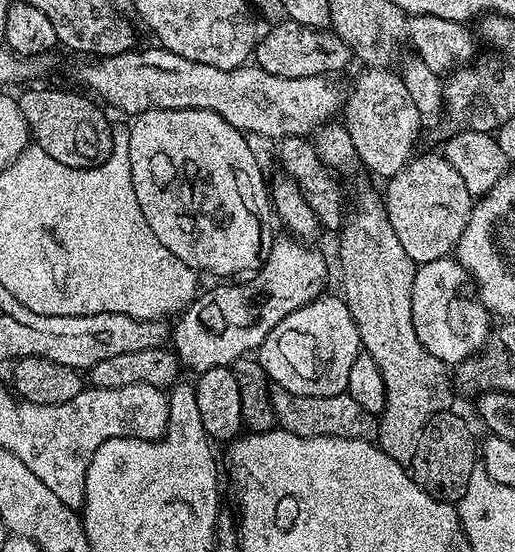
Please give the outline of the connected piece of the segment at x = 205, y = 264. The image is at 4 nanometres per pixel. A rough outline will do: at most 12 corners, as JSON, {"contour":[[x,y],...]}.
{"contour":[[217,112],[125,135],[153,236],[196,272],[265,257],[264,171]]}

